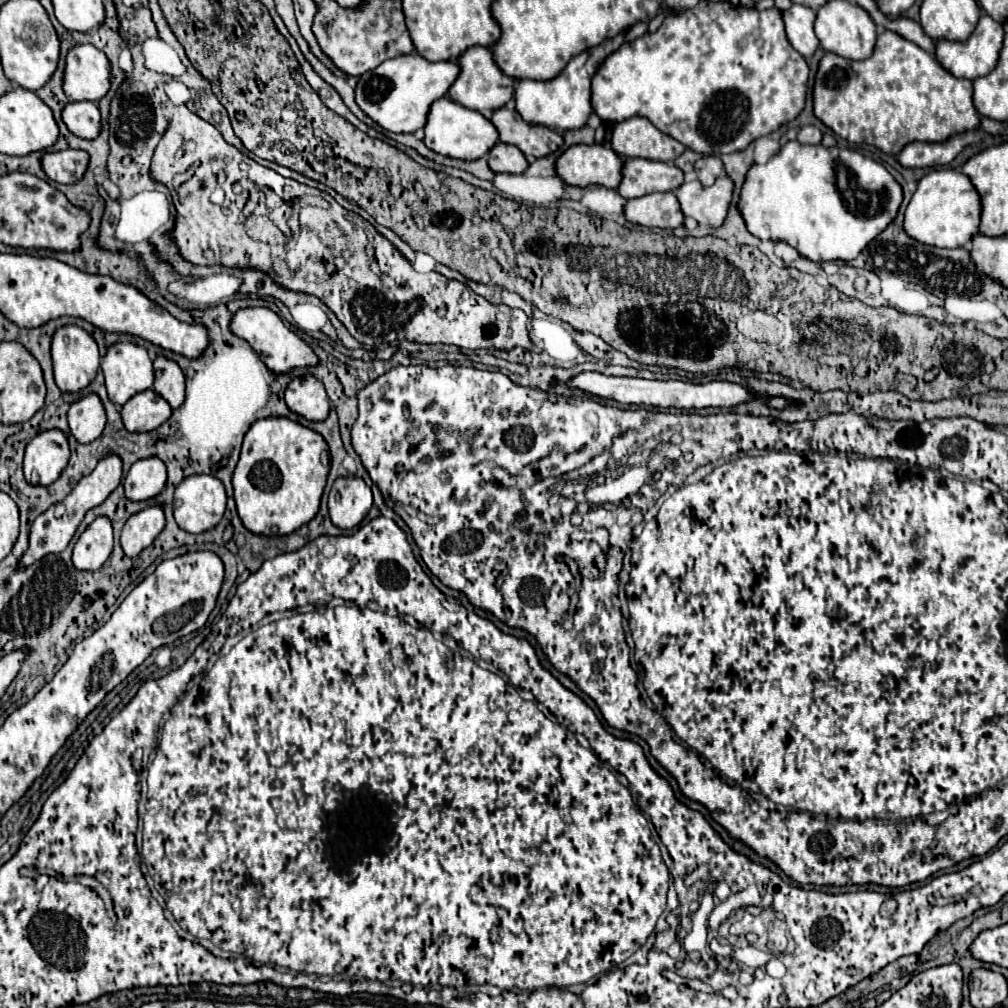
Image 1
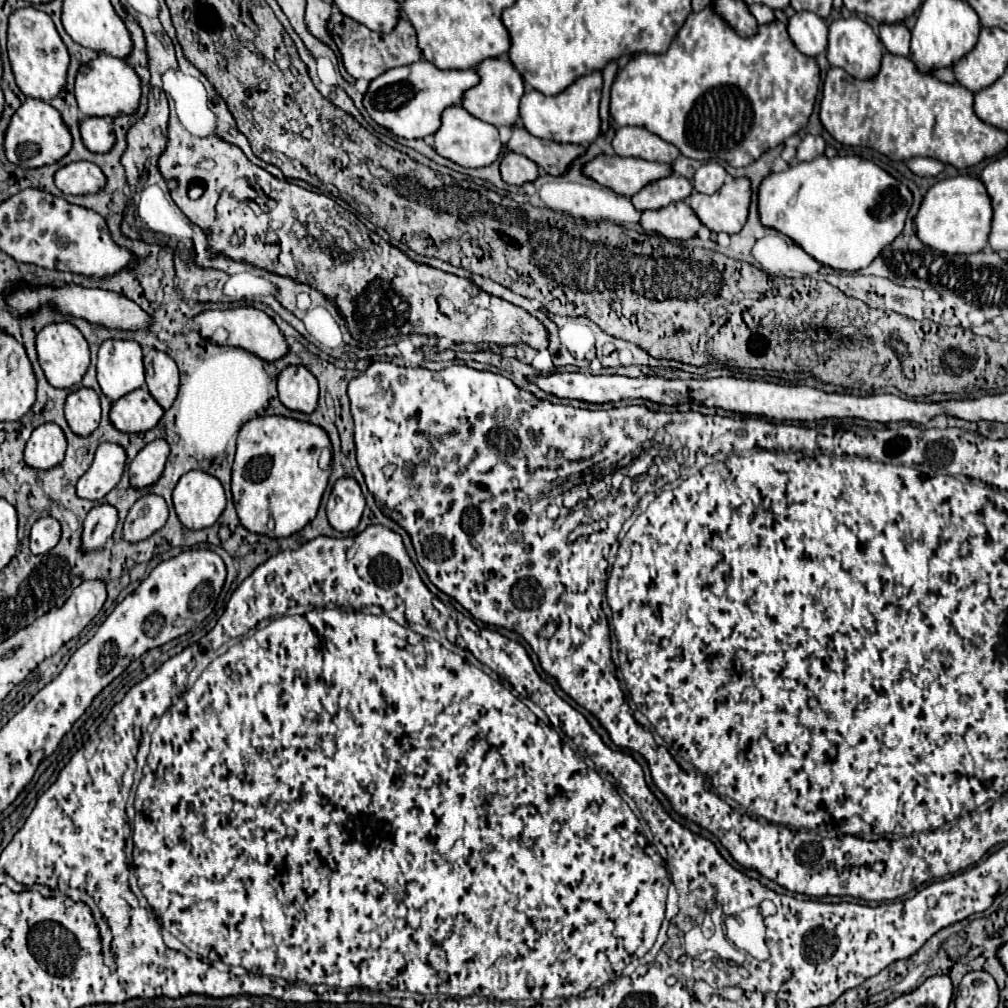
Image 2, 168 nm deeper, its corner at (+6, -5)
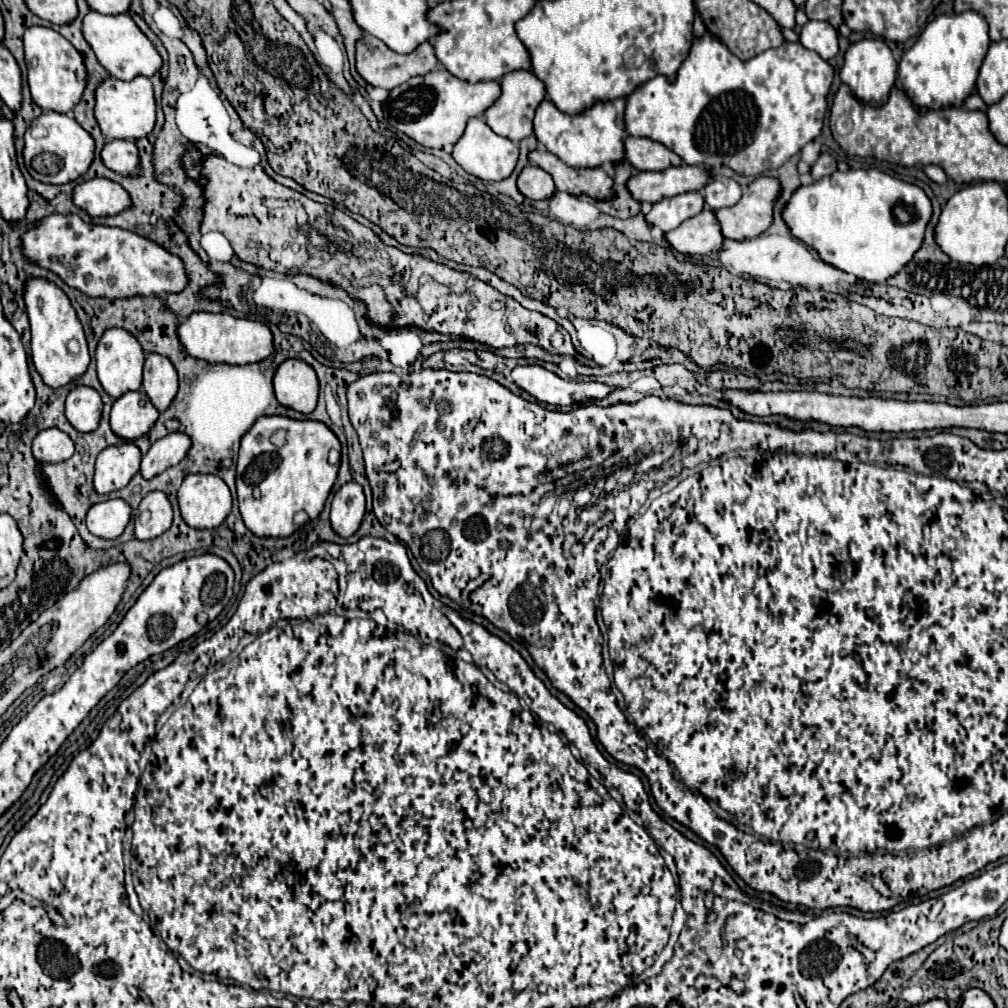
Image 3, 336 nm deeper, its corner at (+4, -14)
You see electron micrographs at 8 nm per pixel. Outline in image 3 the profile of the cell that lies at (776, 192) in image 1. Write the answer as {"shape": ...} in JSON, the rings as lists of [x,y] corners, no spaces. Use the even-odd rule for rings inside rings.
{"shape":[[[876,168],[848,170],[824,176],[812,186],[800,186],[784,208],[784,220],[792,234],[812,246],[820,258],[848,274],[856,274],[864,282],[886,282],[896,276],[920,250],[926,226],[932,218],[932,202],[916,184],[892,178]]]}

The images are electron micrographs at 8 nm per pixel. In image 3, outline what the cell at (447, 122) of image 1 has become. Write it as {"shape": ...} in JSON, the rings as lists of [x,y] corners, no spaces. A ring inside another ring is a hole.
{"shape":[[[480,116],[476,120],[470,120],[468,122],[468,128],[464,132],[464,136],[460,138],[460,142],[454,146],[454,160],[472,176],[476,178],[482,178],[482,180],[488,180],[488,182],[498,182],[498,180],[504,180],[508,178],[514,168],[516,168],[516,162],[518,162],[518,144],[496,134],[488,124],[486,120]]]}

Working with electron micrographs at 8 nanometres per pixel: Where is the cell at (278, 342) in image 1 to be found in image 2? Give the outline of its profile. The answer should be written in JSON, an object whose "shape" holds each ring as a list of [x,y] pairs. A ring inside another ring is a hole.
{"shape":[[[236,307],[236,309],[218,309],[218,311],[204,311],[200,315],[194,317],[194,321],[200,325],[200,333],[204,339],[218,343],[218,345],[238,345],[250,353],[254,353],[256,357],[272,363],[282,359],[288,353],[288,343],[284,339],[284,335],[280,333],[278,325],[272,321],[272,317],[268,317],[264,311],[254,309],[254,307]]]}

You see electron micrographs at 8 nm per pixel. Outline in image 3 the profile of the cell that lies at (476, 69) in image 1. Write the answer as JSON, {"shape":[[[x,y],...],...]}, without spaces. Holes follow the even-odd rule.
{"shape":[[[514,70],[498,82],[502,86],[502,96],[500,96],[500,100],[496,100],[496,104],[492,108],[488,108],[484,112],[484,118],[496,134],[510,138],[512,142],[520,142],[532,134],[532,118],[534,118],[538,104],[546,98],[546,86],[542,80],[536,78],[536,74],[532,70]]]}

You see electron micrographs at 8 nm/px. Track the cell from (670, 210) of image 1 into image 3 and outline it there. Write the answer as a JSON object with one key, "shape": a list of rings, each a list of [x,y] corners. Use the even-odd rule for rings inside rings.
{"shape":[[[706,206],[698,216],[688,218],[676,230],[668,232],[666,240],[682,254],[700,256],[718,252],[722,248],[724,236],[716,220],[716,214]]]}

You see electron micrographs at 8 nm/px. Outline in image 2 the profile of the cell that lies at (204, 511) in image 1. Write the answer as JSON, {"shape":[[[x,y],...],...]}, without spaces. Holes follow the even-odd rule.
{"shape":[[[188,471],[174,489],[174,509],[186,529],[206,529],[218,521],[226,507],[220,481],[204,471]]]}

